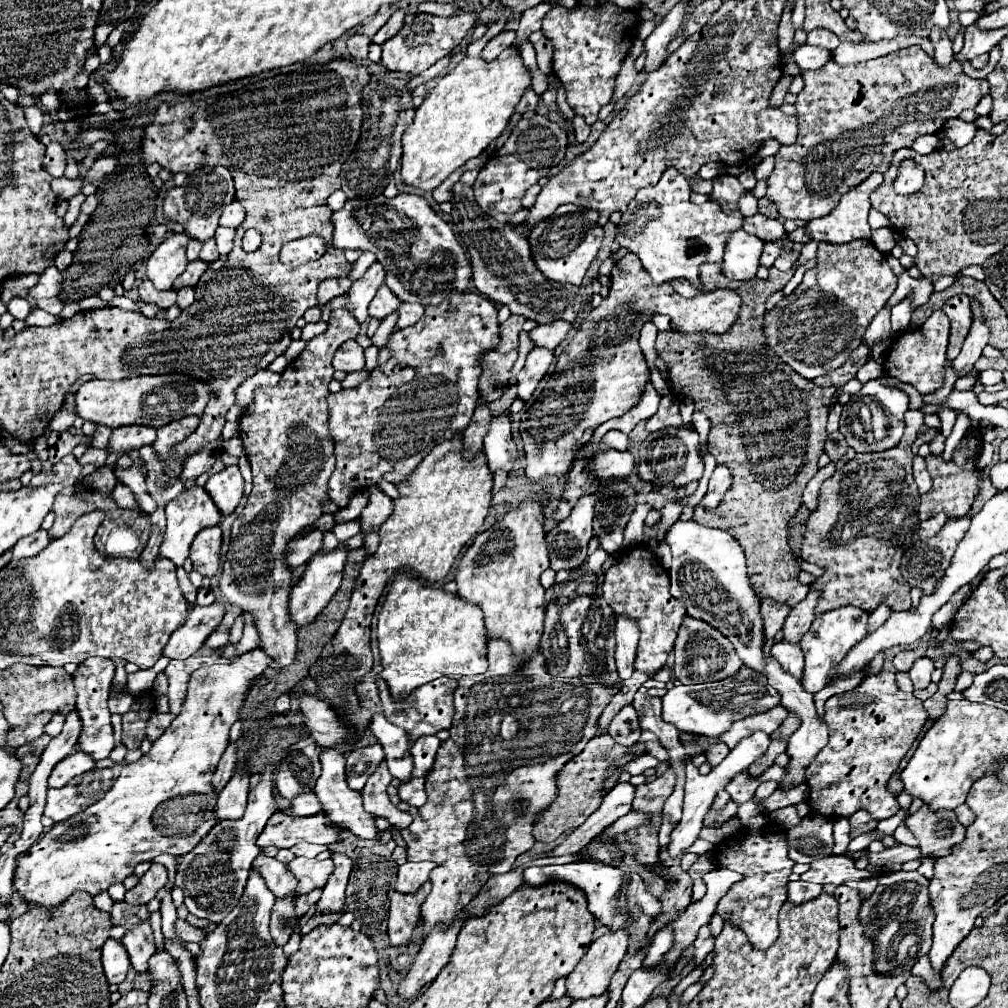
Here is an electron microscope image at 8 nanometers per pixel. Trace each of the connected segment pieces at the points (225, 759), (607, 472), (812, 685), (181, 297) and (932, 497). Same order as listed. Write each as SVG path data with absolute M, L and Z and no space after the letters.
M231 743L231 745L225 749L225 753L223 753L223 757L221 757L219 765L217 765L217 771L215 771L213 779L211 779L213 789L215 789L217 793L219 793L219 791L229 783L229 779L233 777L235 761L237 761L237 753L235 753L235 745Z
M599 451L597 457L593 457L587 465L587 471L593 471L593 475L597 475L597 479L621 479L621 477L629 477L629 473L633 471L635 459L629 451Z
M839 607L833 611L825 611L817 615L811 629L803 635L799 641L803 653L805 653L805 671L801 685L809 693L817 693L825 687L829 673L833 667L841 663L841 659L867 635L867 613L857 607Z
M183 287L177 291L177 307L185 309L193 303L193 289L191 287Z
M969 437L969 461L965 467L957 467L953 461L945 463L941 457L933 457L929 455L925 461L927 461L927 469L933 477L933 487L921 497L921 505L919 505L919 519L925 521L937 513L947 513L949 517L963 517L969 513L975 497L979 495L979 483L981 483L981 475L983 471L977 469L977 463L975 463L975 455L977 455L977 449L979 449L981 441L979 437Z

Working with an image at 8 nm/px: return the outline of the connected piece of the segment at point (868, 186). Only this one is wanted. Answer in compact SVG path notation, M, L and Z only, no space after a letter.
M873 173L865 183L853 187L853 191L845 193L839 205L827 215L809 221L805 227L817 241L843 245L855 239L871 239L871 227L867 223L867 215L871 209L869 195L883 183L881 173Z

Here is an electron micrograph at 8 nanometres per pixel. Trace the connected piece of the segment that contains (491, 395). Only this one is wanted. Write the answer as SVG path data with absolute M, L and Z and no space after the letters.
M491 349L481 355L481 377L479 377L479 393L485 403L501 399L501 387L507 387L511 383L511 369L517 361L517 351L499 353L497 349Z

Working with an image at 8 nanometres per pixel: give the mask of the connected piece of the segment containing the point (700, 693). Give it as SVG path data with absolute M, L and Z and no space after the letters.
M743 665L735 675L719 681L701 681L689 685L675 683L673 687L667 689L661 701L663 701L663 715L661 715L663 721L675 725L679 731L705 737L719 737L735 721L777 707L781 703L781 693L767 683L765 675Z

